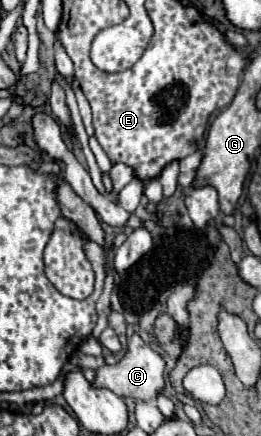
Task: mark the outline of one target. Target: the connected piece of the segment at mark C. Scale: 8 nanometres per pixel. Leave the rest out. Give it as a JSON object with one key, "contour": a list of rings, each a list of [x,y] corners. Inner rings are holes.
{"contour":[[[134,333],[128,339],[128,351],[122,357],[122,361],[116,363],[116,365],[104,365],[104,367],[100,367],[96,371],[94,385],[110,389],[110,391],[114,391],[120,397],[134,397],[138,401],[154,401],[164,391],[164,371],[166,371],[164,359],[156,351],[152,351],[140,339],[140,335]]]}

